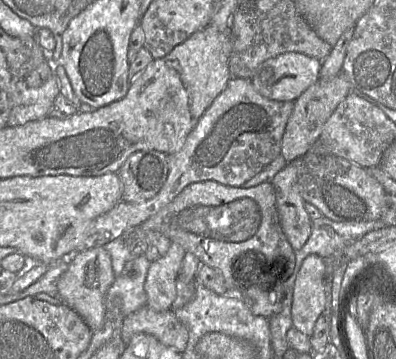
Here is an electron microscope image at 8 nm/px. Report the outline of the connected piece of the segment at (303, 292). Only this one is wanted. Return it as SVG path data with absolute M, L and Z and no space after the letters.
M310 254L295 280L291 309L293 327L310 337L326 302L326 263L320 256Z

